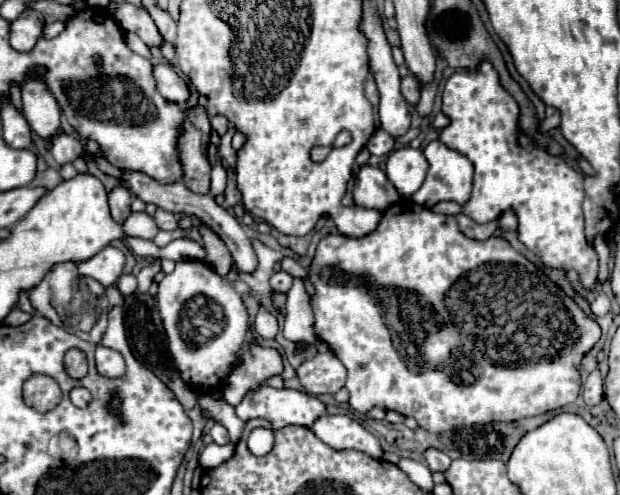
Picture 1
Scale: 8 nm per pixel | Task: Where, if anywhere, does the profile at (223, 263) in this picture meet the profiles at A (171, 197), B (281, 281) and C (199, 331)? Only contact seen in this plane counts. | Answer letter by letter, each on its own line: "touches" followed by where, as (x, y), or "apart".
A: touches (222, 241)
B: apart
C: touches (214, 270)

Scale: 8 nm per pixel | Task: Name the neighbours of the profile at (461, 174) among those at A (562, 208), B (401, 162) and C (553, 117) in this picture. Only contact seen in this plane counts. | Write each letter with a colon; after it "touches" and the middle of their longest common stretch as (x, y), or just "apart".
A: touches (470, 163)
B: touches (424, 176)
C: apart

